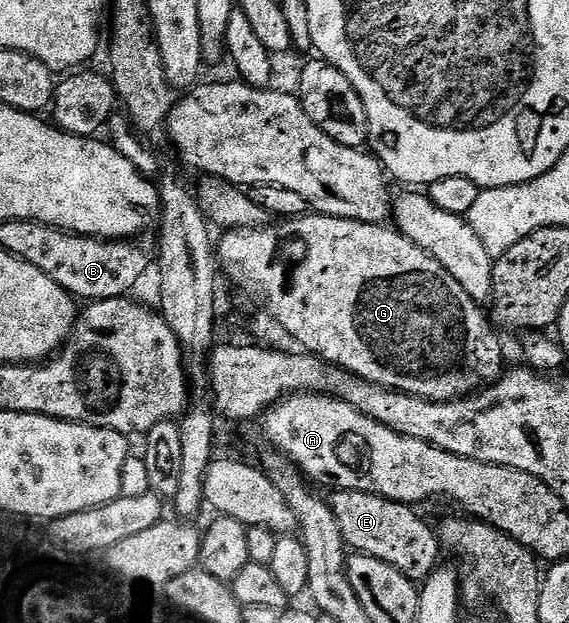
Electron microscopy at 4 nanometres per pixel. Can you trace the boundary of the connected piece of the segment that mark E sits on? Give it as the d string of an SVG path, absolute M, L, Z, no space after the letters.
M371 492L333 493L328 503L332 514L336 514L336 522L340 522L340 534L344 534L347 549L355 553L371 556L380 562L388 562L388 566L396 566L404 575L415 582L425 581L439 567L438 552L440 541L437 531L429 528L415 509L399 500L389 500Z

